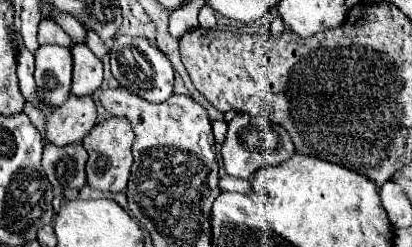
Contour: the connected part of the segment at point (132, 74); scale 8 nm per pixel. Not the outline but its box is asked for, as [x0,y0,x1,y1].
[110,36,174,104]

